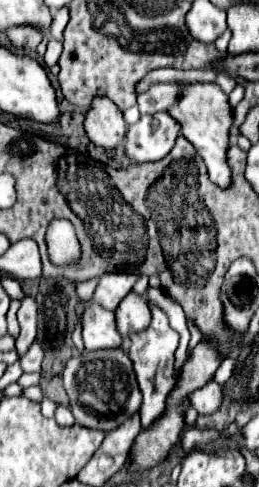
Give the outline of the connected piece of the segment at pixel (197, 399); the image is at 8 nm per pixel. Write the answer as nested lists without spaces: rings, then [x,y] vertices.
[[[210,381],[204,387],[188,396],[191,407],[199,415],[206,415],[217,411],[223,402],[223,388],[216,382]]]

